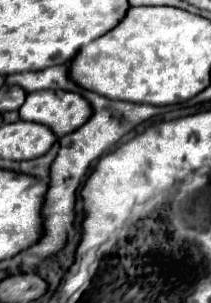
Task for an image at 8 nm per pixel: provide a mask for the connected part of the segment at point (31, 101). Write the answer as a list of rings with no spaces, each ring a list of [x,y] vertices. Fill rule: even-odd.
[[[40,90],[26,96],[20,120],[48,126],[58,138],[74,132],[88,120],[88,102],[76,92]]]

